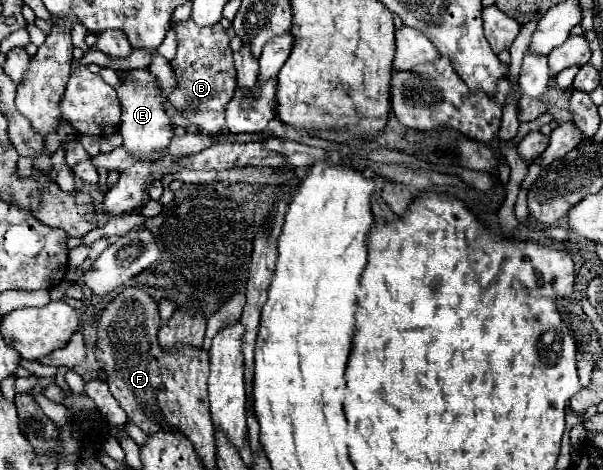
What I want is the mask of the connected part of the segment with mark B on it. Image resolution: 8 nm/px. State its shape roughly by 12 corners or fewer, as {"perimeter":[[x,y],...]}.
{"perimeter":[[176,23],[174,109],[220,133],[236,89],[226,29]]}

